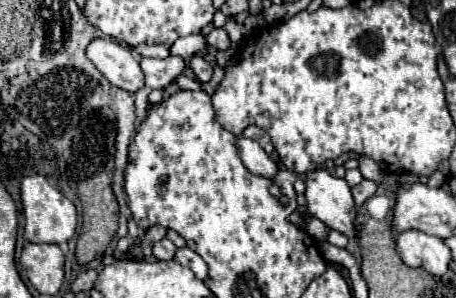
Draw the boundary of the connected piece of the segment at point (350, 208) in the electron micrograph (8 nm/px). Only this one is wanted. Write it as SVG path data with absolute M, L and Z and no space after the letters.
M316 169L306 175L308 211L318 217L328 229L334 229L348 239L356 239L356 203L344 179L332 177L326 169Z

